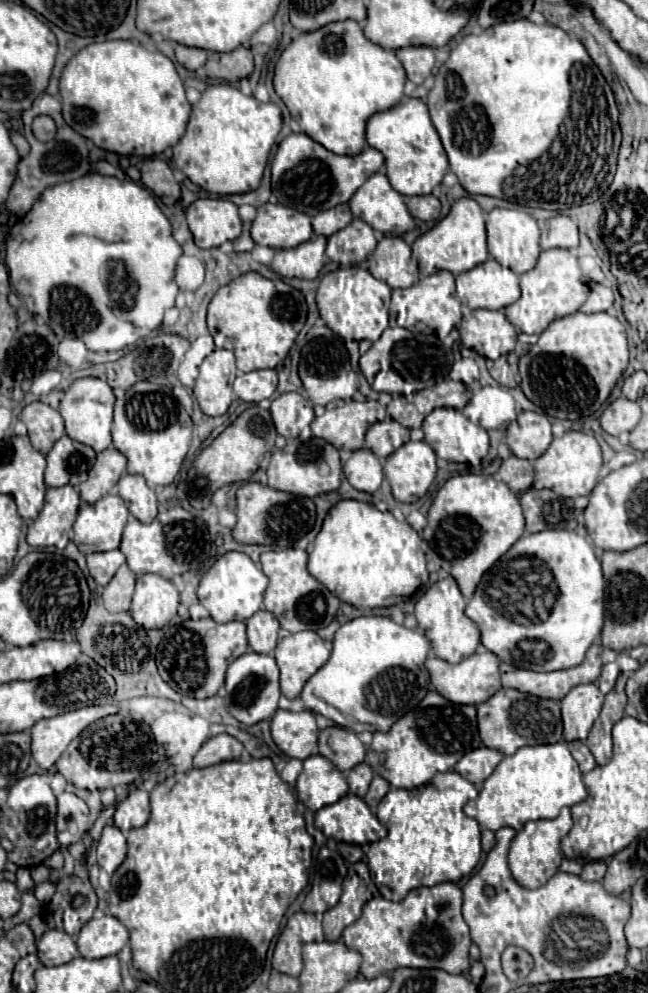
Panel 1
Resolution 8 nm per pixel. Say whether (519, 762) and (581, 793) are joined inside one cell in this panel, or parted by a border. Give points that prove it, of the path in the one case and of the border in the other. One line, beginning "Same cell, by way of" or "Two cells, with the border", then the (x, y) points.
Same cell, by way of (533, 756), (546, 766), (571, 794)

